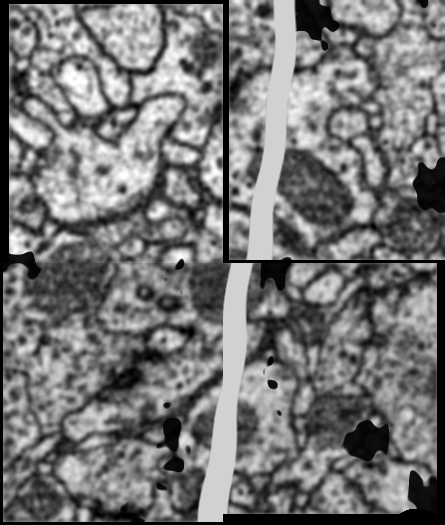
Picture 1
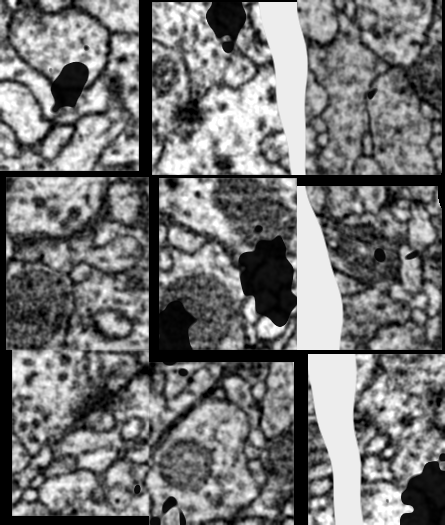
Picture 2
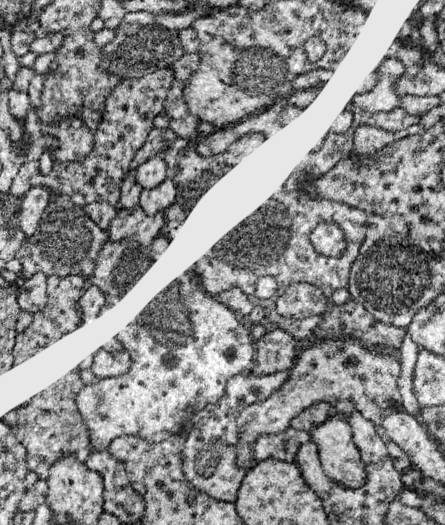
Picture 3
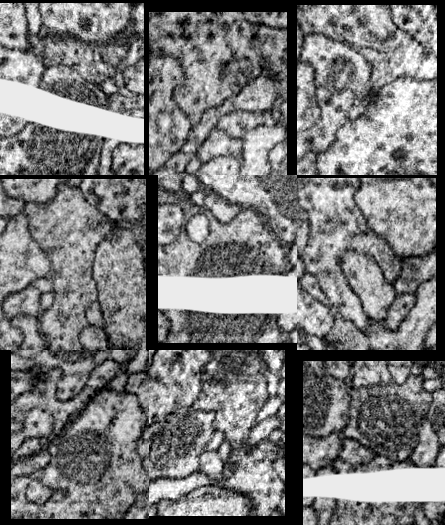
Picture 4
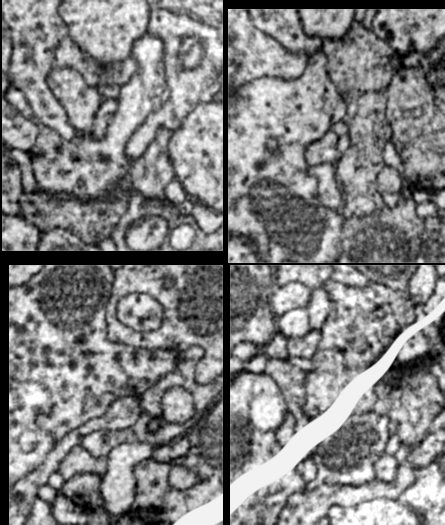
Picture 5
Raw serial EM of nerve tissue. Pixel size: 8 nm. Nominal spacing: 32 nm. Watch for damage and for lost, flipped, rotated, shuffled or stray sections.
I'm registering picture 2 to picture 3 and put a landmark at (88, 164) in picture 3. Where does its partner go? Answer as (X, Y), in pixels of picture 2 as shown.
(373, 328)

